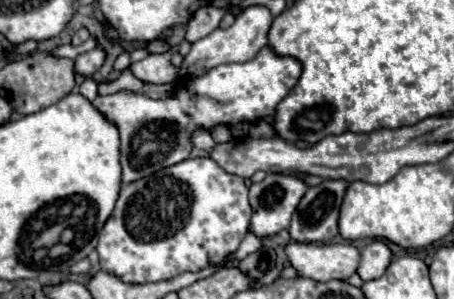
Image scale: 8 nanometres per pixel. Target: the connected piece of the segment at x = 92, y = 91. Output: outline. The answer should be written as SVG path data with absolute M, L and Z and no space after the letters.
M86 77L84 83L80 85L80 93L86 97L86 99L94 99L98 95L98 81L94 81L92 77Z

